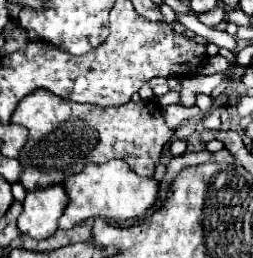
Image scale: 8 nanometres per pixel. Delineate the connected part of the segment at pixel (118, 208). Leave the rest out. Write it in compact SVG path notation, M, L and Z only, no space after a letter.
M110 160L104 164L88 164L80 174L68 176L62 184L68 194L64 214L58 218L58 228L68 230L88 218L106 218L114 222L126 222L146 216L146 210L154 204L158 194L158 182L154 178L136 176L124 160Z

